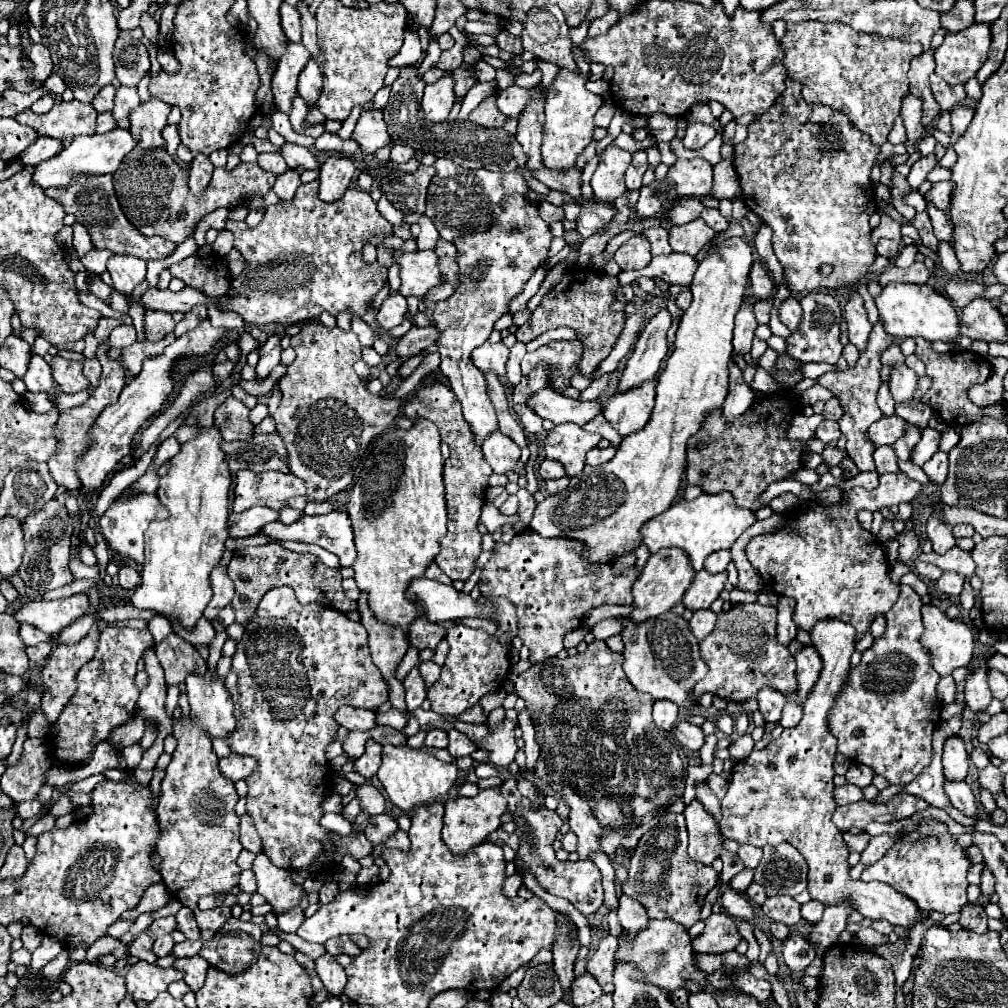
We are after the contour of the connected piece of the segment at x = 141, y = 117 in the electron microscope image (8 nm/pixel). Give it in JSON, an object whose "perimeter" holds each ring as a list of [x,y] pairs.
{"perimeter":[[[149,97],[149,101],[141,103],[137,109],[129,113],[131,135],[139,137],[139,147],[157,149],[165,147],[165,139],[161,137],[161,129],[167,125],[167,115],[171,113],[171,105],[161,99]]]}

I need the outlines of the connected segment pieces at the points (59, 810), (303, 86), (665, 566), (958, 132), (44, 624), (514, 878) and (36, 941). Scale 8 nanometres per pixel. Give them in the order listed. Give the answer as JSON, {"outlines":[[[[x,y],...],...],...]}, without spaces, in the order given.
{"outlines":[[[[63,795],[59,801],[55,801],[55,805],[51,807],[51,815],[55,815],[55,817],[61,817],[61,815],[65,815],[65,813],[73,813],[75,809],[73,809],[73,805],[71,805],[71,801],[69,801],[69,797],[67,795]]],[[[311,59],[311,61],[307,63],[307,67],[305,67],[305,69],[301,71],[301,75],[299,75],[297,93],[299,93],[309,105],[315,105],[317,99],[319,99],[321,87],[323,87],[323,73],[321,73],[317,61]]],[[[665,549],[665,551],[657,551],[649,557],[641,577],[633,583],[633,613],[631,619],[645,621],[649,617],[657,617],[667,613],[675,603],[681,603],[683,593],[687,591],[687,587],[691,585],[695,573],[693,567],[689,567],[689,555],[685,555],[683,551],[677,549]]],[[[955,107],[951,111],[951,133],[953,137],[961,137],[965,133],[965,129],[969,127],[971,119],[973,119],[973,109],[971,107]]],[[[81,593],[57,601],[47,599],[25,601],[15,611],[15,619],[19,623],[29,623],[49,635],[57,635],[61,629],[71,625],[75,619],[83,617],[87,611],[89,611],[89,597]]],[[[515,873],[515,875],[511,875],[511,877],[507,877],[507,879],[505,879],[505,885],[503,885],[503,893],[505,893],[507,897],[515,897],[521,885],[523,885],[523,877]]],[[[33,925],[24,926],[21,935],[23,947],[32,953],[40,945],[42,935],[43,933]]]]}

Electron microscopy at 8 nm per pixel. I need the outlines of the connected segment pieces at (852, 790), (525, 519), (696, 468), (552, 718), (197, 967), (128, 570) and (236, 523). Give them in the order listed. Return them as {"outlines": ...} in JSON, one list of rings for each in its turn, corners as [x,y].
{"outlines":[[[[849,783],[835,789],[835,803],[837,805],[847,805],[847,803],[853,803],[853,801],[859,801],[859,799],[863,799],[861,789],[857,789],[857,787],[849,785]]],[[[519,489],[517,491],[517,499],[519,499],[519,509],[517,509],[517,517],[519,521],[529,527],[529,519],[533,517],[533,511],[535,511],[535,499],[533,495],[527,491],[527,489]]],[[[787,353],[779,355],[773,379],[779,385],[779,391],[757,395],[753,407],[749,407],[737,423],[727,425],[721,411],[713,411],[713,415],[705,417],[701,431],[697,431],[687,443],[685,475],[691,485],[701,487],[705,493],[729,491],[741,507],[759,511],[761,507],[767,507],[759,501],[761,493],[771,483],[789,479],[799,467],[803,467],[803,443],[787,439],[791,419],[803,411],[803,405],[795,395],[795,385],[803,379],[801,363]]],[[[595,639],[589,643],[587,651],[567,659],[553,657],[541,661],[521,673],[515,681],[517,695],[525,699],[533,717],[537,743],[541,747],[541,757],[547,763],[549,779],[577,791],[589,803],[601,827],[611,827],[615,831],[635,829],[641,821],[671,807],[683,797],[687,779],[687,769],[683,773],[681,749],[675,745],[673,735],[661,731],[651,719],[653,699],[639,693],[629,683],[621,665],[623,655],[611,651],[605,641]]],[[[195,955],[195,957],[189,957],[189,959],[177,959],[173,963],[175,969],[183,971],[185,977],[183,981],[191,987],[191,991],[197,991],[203,987],[203,981],[205,981],[205,973],[209,969],[209,963],[205,963],[203,957]]],[[[121,567],[119,569],[119,585],[125,591],[137,589],[141,585],[141,575],[133,567]]],[[[253,507],[243,513],[231,513],[229,517],[229,535],[231,537],[251,537],[259,535],[267,523],[279,519],[279,511],[269,507]]]]}

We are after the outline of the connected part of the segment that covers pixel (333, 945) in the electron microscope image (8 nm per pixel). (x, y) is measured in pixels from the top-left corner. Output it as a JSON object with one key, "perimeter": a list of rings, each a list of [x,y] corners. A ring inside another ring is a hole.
{"perimeter":[[[340,935],[326,941],[324,944],[326,952],[335,956],[340,954],[347,954],[352,957],[358,956],[362,950],[359,948],[348,935]]]}

